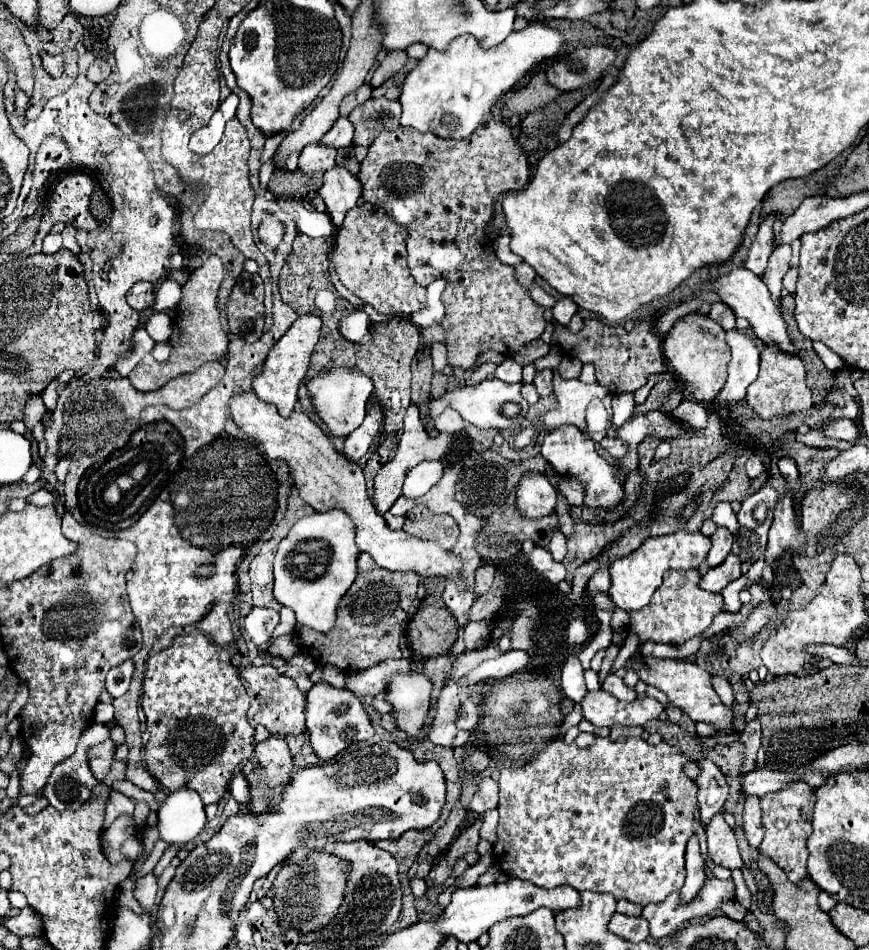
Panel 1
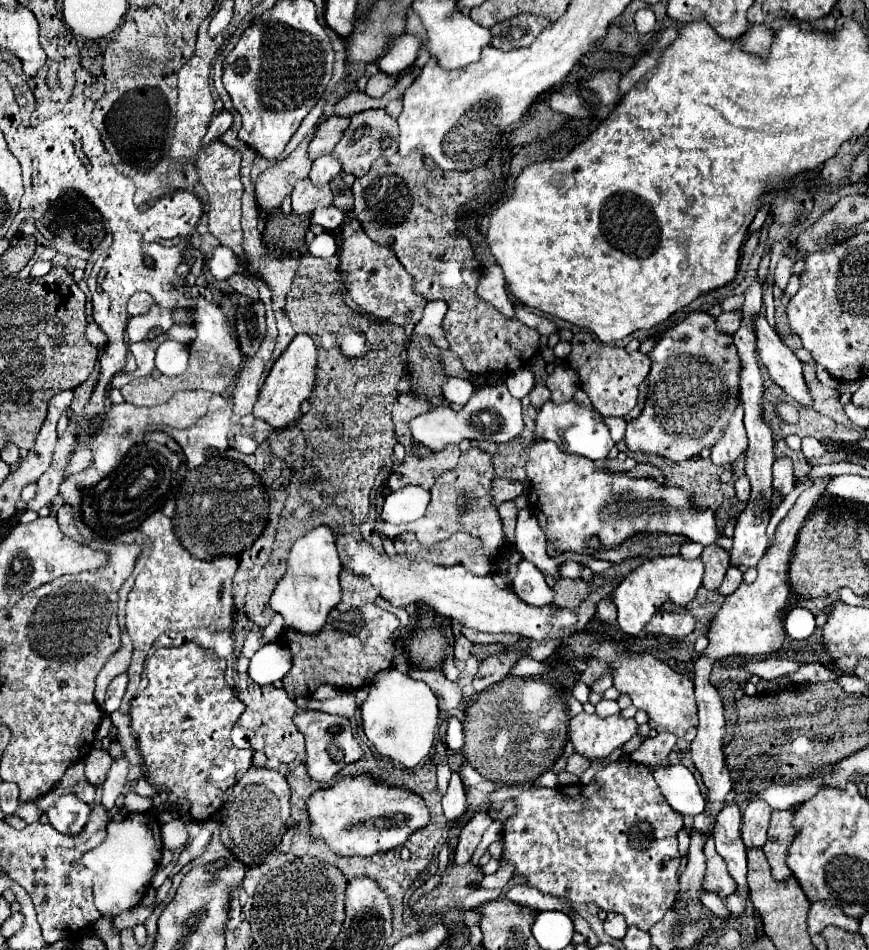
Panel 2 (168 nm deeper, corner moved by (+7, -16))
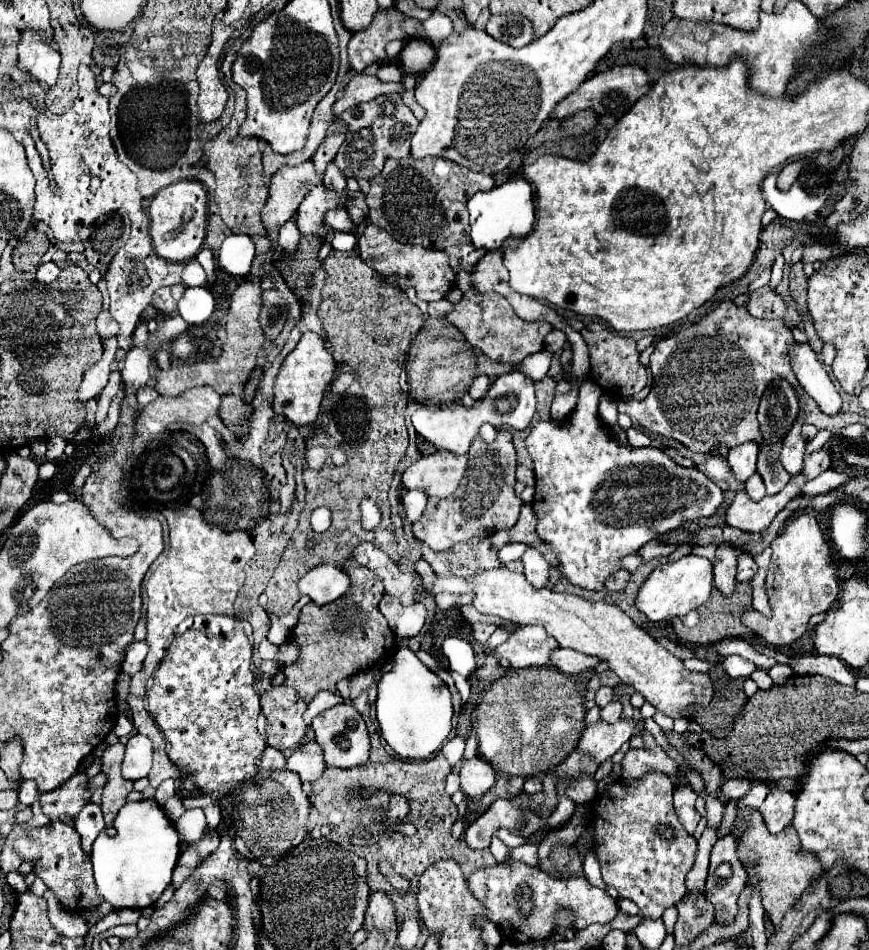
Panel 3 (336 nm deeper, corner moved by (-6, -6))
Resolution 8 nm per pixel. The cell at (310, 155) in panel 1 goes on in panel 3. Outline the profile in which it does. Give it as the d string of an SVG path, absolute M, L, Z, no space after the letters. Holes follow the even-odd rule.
M315 186L313 190L309 190L309 194L305 194L297 212L299 232L303 236L317 234L325 212L331 208L337 208L341 198L343 194L335 194L335 190L325 190L325 186Z

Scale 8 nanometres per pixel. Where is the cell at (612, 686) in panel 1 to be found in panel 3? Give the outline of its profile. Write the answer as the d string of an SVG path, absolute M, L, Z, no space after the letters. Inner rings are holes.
M613 700L613 702L609 702L605 708L601 708L601 718L603 718L605 722L615 722L615 720L619 720L619 718L621 718L621 702Z

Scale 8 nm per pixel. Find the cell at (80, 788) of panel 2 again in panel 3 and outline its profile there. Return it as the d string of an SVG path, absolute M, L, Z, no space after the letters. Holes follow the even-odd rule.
M77 772L69 782L59 786L57 790L41 794L41 808L49 816L49 820L61 820L63 814L75 818L79 810L91 802L89 776L85 772Z

